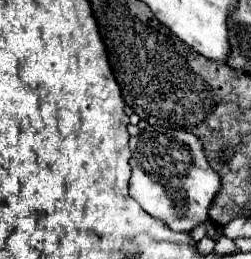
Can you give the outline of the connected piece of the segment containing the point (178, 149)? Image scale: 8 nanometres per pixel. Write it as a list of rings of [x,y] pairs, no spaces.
[[[147,126],[141,130],[141,134],[133,136],[129,140],[131,148],[131,168],[133,176],[129,182],[129,194],[157,220],[163,220],[171,230],[175,232],[191,232],[195,226],[209,220],[207,212],[209,206],[219,192],[219,176],[209,166],[201,140],[185,130],[171,130],[171,128],[159,128],[159,126]]]

